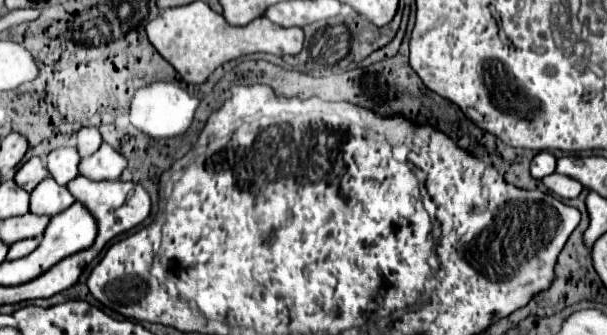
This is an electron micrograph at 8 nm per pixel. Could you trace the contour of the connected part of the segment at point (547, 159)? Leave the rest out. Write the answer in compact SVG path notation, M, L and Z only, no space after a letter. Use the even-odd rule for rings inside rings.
M539 152L531 162L531 176L541 180L555 172L555 156L549 152Z

